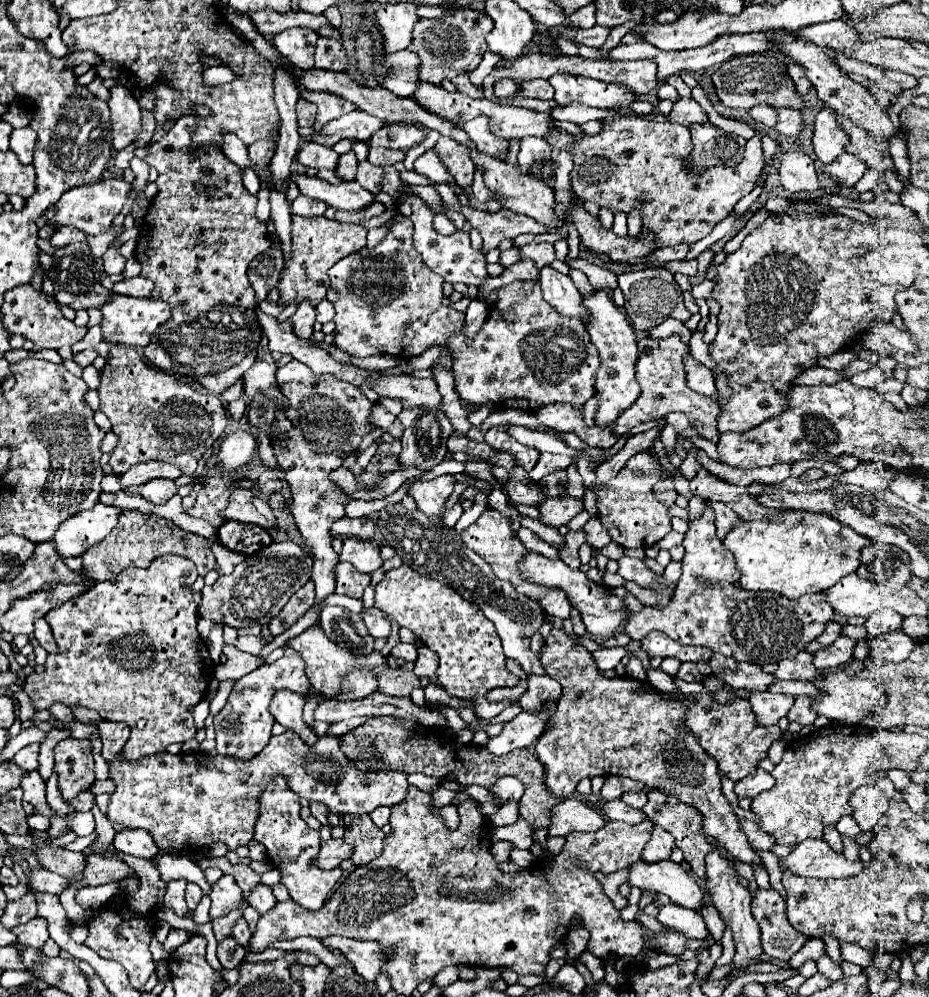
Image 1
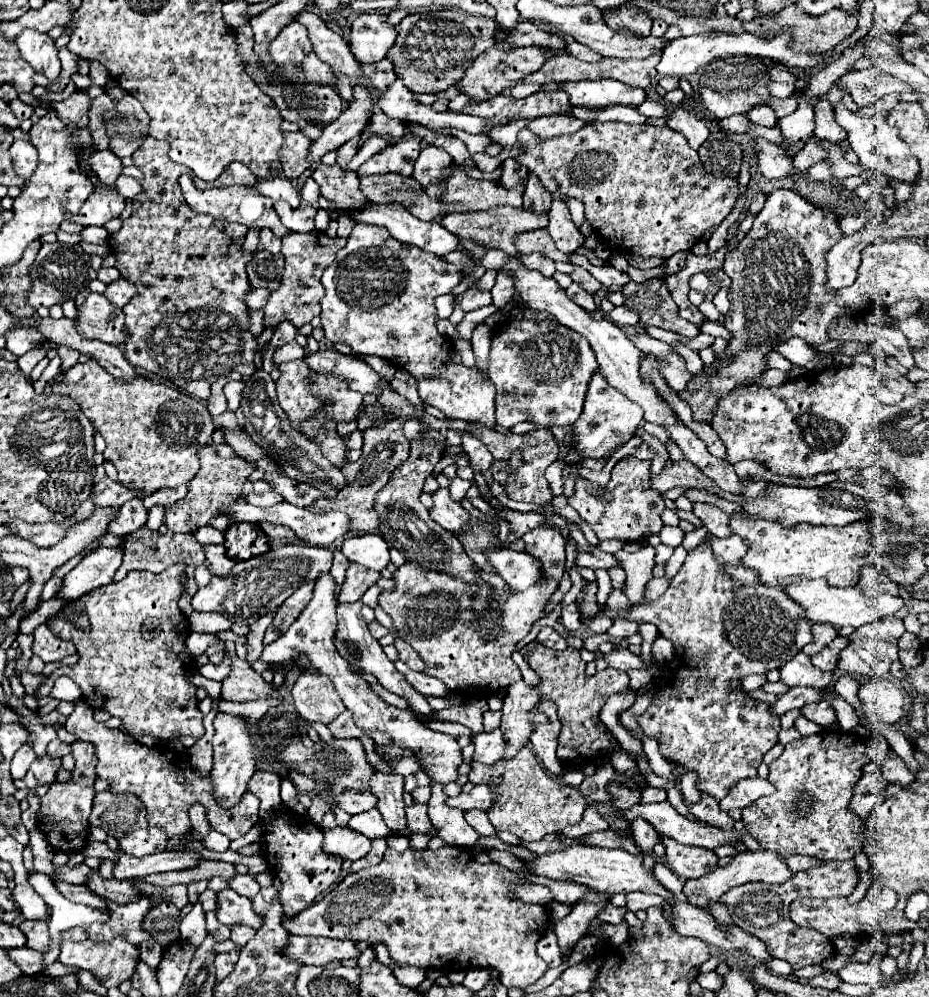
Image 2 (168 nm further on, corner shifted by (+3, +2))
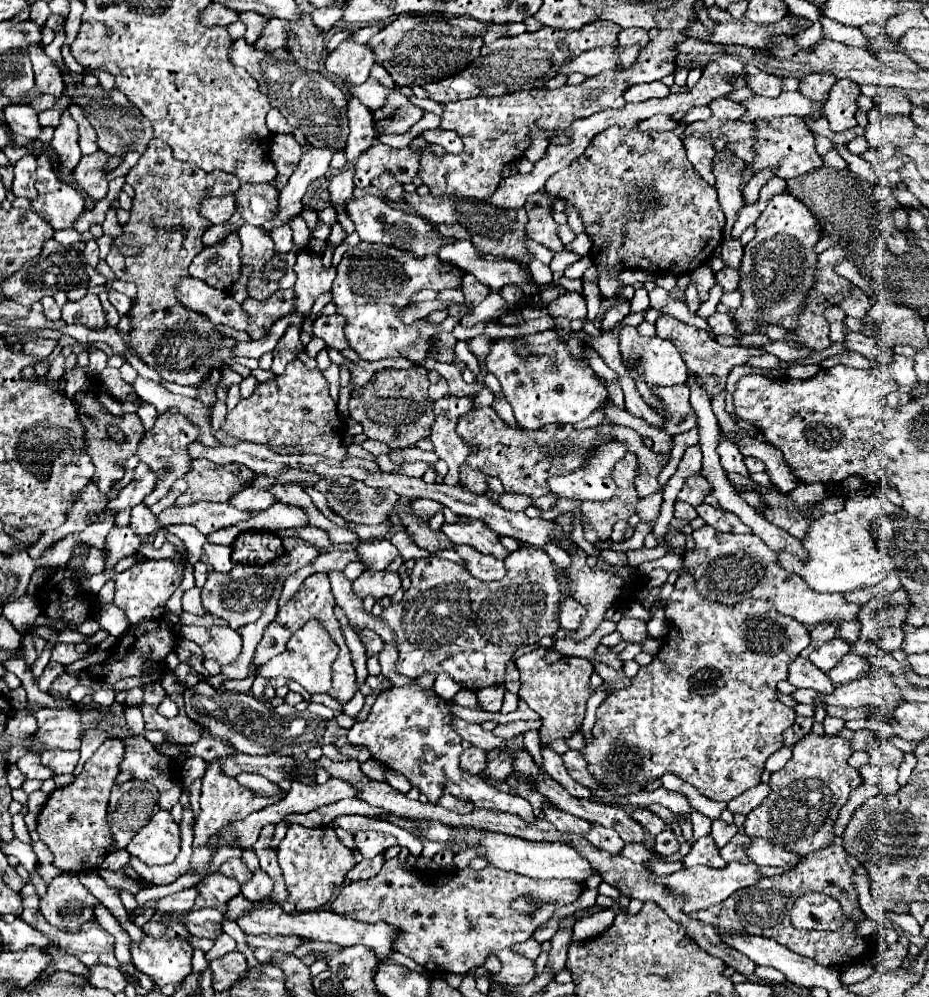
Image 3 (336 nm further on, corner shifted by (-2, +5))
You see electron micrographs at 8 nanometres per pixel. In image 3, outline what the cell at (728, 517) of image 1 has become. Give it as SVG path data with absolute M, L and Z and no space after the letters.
M700 504L700 506L696 506L696 512L698 512L698 516L704 518L706 524L714 526L720 532L734 532L734 534L750 532L750 528L746 524L742 524L742 520L738 516L734 516L732 512L726 512L724 508Z

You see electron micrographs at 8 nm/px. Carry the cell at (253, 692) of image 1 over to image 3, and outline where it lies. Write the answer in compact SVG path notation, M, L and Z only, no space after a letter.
M210 762L208 768L206 768L206 774L202 778L202 798L200 798L200 816L196 818L196 824L194 824L194 854L192 854L192 860L190 860L190 870L196 870L196 872L204 872L208 868L208 862L212 858L212 850L208 850L208 840L212 834L216 834L222 826L228 826L230 822L236 822L236 820L242 820L246 818L250 812L254 810L262 810L274 802L278 802L280 798L284 798L284 794L276 794L276 796L256 796L256 794L250 794L250 790L246 790L244 786L238 784L236 778L230 778L222 772L222 764L220 762Z

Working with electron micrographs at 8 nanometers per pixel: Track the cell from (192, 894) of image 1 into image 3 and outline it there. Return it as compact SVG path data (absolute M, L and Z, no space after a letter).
M216 872L198 882L196 890L198 896L194 900L194 908L220 908L240 892L240 884L234 882L234 878L226 878Z

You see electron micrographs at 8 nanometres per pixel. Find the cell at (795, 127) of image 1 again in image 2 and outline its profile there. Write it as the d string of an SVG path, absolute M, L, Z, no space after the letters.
M757 105L757 109L749 109L747 117L749 117L751 123L765 125L765 127L773 127L777 123L777 117L775 117L773 109L767 107L767 105Z

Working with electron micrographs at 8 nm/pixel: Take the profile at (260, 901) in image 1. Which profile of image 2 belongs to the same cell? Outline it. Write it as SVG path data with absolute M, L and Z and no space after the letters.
M237 875L233 877L233 881L229 881L229 887L239 893L239 895L245 895L245 897L253 897L257 895L257 891L261 889L259 883L251 877L251 875Z

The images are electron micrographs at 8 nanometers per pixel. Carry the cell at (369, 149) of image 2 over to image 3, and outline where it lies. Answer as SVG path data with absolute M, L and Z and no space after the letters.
M348 168L348 170L340 170L336 176L330 178L328 182L328 190L332 194L332 202L334 204L340 204L344 206L346 200L352 198L352 192L354 192L354 168Z

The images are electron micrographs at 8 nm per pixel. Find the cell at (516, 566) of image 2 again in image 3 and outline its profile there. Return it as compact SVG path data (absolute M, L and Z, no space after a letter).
M458 546L456 552L462 556L462 560L466 562L466 568L470 570L470 574L474 578L480 580L500 580L506 576L506 564L504 560L498 560L490 554L482 554L472 546Z

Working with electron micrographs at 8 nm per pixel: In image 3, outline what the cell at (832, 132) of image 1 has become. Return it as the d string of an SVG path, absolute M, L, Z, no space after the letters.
M842 78L832 86L830 96L822 106L822 116L830 122L832 132L844 132L858 124L854 118L858 108L856 106L858 96L860 96L860 86L848 78Z

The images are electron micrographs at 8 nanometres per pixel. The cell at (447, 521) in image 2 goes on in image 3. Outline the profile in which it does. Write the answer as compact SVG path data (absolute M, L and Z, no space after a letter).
M458 516L456 522L444 522L440 528L454 544L470 544L484 554L506 558L508 550L500 544L500 536L482 520Z

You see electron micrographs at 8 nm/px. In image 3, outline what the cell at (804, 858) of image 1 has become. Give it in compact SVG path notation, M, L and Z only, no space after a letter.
M728 862L726 868L720 868L720 870L714 870L714 868L706 868L706 866L694 866L694 868L682 868L666 878L652 878L660 884L664 884L668 890L672 890L672 894L684 894L686 896L686 904L684 904L684 912L690 914L690 912L696 912L696 910L706 910L722 900L726 900L730 894L734 894L736 890L740 888L746 888L746 886L752 886L756 884L762 874L758 872L760 868L754 864L754 862L748 862L748 864L742 864L742 862Z

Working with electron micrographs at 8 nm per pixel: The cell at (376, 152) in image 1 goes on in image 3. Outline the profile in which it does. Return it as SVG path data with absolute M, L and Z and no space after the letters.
M378 142L358 158L354 184L358 188L368 188L370 182L384 172L396 174L398 182L408 184L418 174L418 164L420 164L420 154L416 150L412 148L396 150Z

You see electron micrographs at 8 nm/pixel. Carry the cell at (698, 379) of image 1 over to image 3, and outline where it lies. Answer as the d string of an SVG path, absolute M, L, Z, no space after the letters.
M634 326L620 330L620 352L624 358L638 358L642 376L654 386L686 384L688 366L670 340L646 338Z

